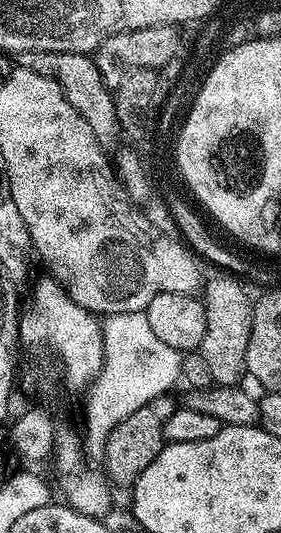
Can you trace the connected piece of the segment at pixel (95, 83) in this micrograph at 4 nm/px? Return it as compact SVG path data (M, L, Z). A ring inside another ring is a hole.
M24 52L20 56L21 67L32 70L46 78L51 78L62 88L68 102L72 103L74 109L86 121L92 129L92 134L100 143L103 150L117 149L119 147L122 127L116 116L113 91L103 80L99 72L97 61L87 53L80 52Z

